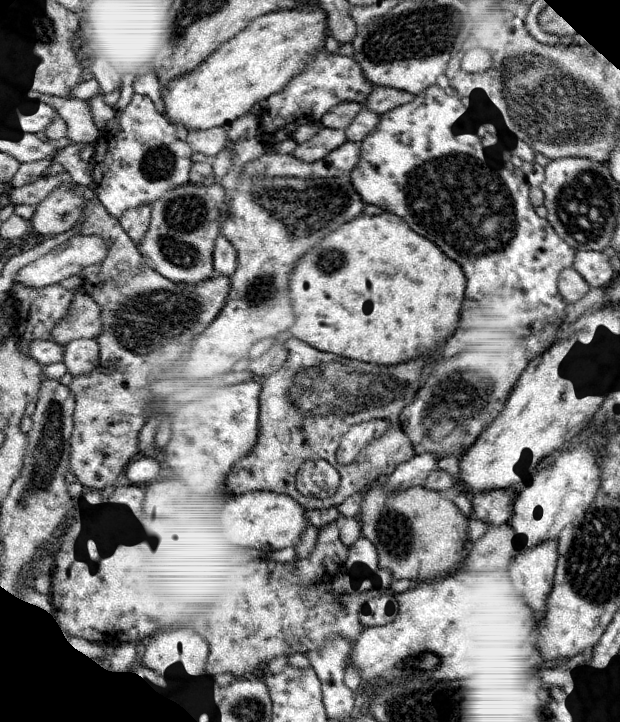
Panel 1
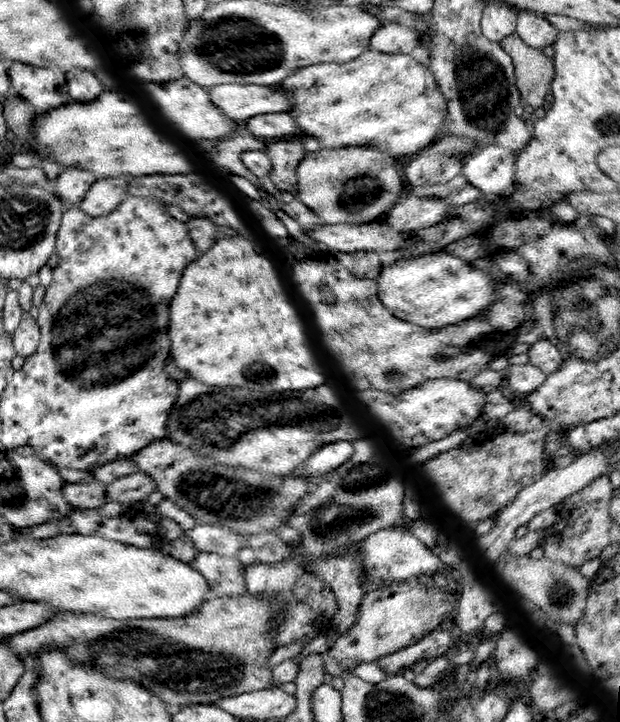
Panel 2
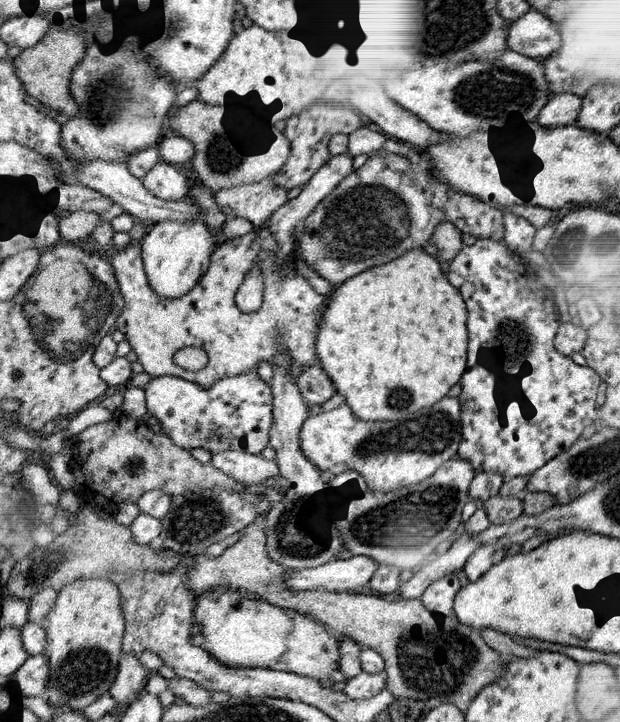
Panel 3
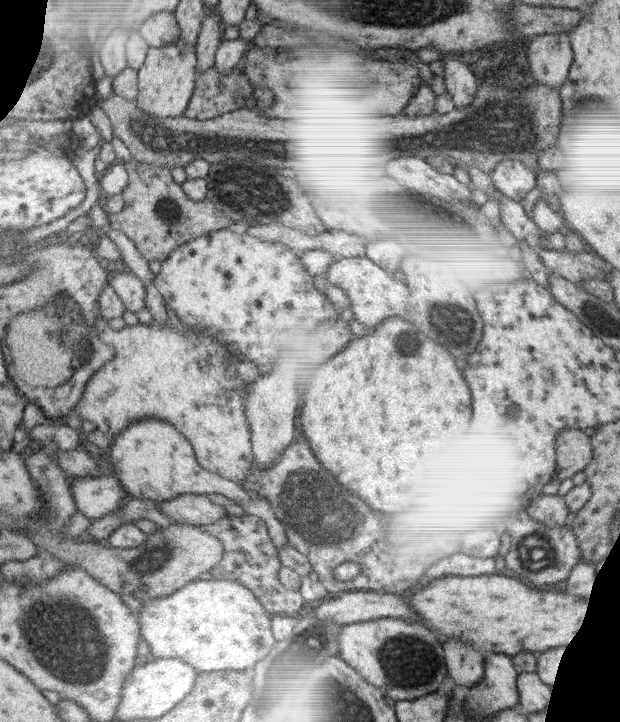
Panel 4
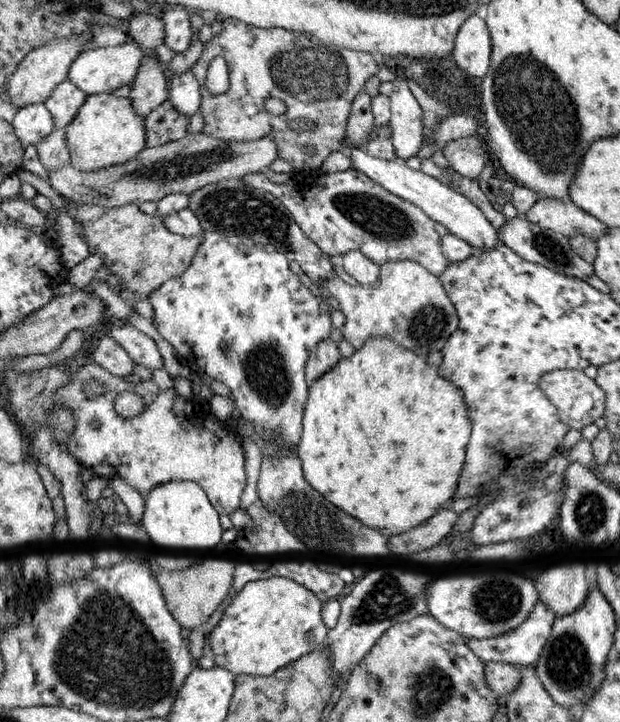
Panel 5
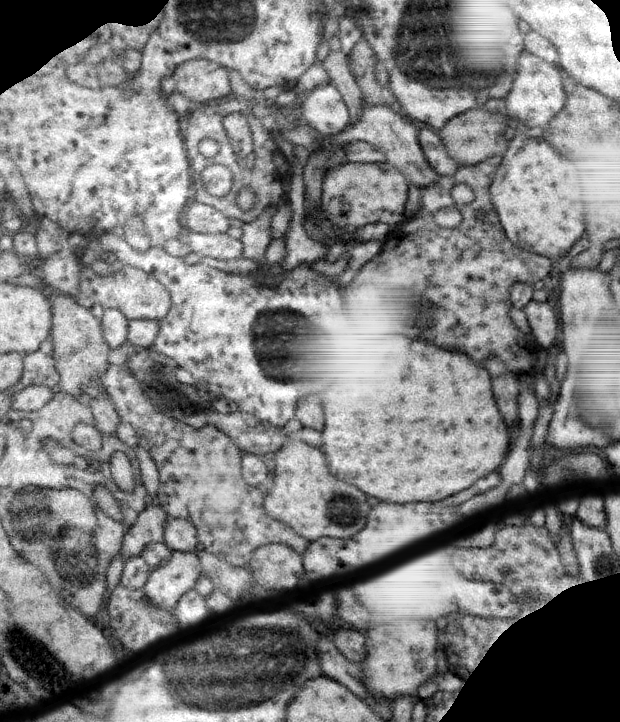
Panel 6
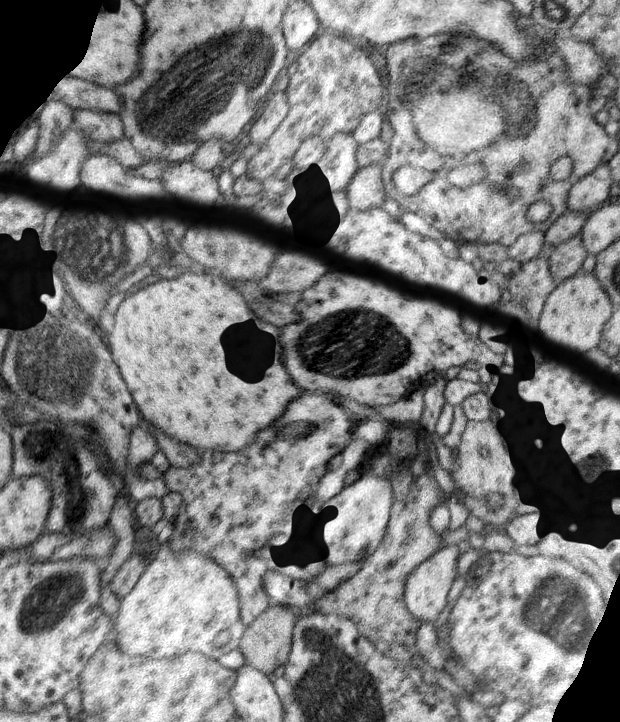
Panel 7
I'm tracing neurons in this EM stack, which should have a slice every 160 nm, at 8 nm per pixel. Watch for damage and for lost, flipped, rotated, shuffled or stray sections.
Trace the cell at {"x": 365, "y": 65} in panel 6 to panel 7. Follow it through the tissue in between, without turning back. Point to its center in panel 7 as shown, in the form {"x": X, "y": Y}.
{"x": 375, "y": 591}

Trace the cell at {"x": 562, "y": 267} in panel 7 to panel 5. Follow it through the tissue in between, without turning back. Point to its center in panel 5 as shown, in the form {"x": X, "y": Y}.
{"x": 150, "y": 88}

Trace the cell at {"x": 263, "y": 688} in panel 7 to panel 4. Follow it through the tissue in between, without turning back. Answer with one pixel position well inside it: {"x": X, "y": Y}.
{"x": 157, "y": 686}

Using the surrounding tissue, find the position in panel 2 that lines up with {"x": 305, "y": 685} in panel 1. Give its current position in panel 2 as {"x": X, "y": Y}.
{"x": 541, "y": 152}

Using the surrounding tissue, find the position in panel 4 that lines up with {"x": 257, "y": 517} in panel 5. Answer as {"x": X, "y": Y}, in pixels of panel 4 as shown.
{"x": 244, "y": 485}

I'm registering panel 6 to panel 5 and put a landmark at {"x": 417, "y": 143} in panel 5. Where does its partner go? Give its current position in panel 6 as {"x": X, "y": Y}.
{"x": 176, "y": 600}

